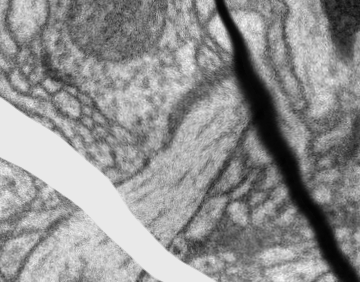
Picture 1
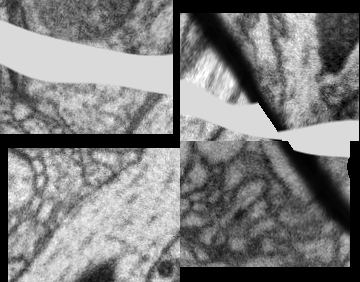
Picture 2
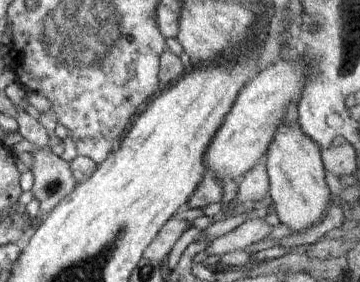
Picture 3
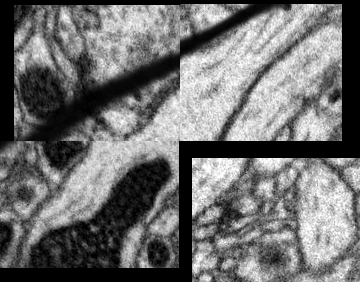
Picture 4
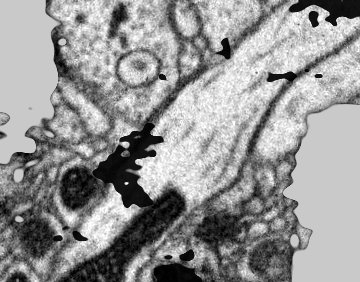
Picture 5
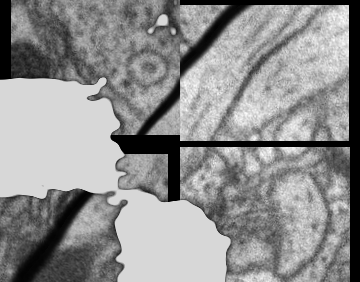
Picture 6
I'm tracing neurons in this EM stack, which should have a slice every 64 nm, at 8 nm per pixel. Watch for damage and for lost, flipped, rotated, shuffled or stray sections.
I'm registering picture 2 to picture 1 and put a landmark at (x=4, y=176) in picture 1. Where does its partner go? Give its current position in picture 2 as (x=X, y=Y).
(x=12, y=172)

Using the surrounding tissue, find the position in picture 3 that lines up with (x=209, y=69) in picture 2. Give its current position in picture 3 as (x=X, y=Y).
(x=188, y=101)

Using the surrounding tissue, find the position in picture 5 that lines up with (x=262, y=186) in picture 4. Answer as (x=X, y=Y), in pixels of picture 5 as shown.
(x=259, y=185)

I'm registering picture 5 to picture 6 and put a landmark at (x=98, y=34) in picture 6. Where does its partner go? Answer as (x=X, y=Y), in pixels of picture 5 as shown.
(x=91, y=37)

